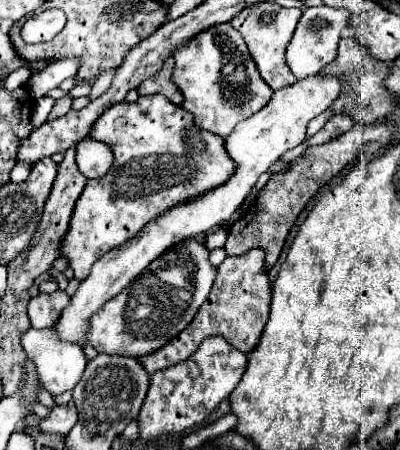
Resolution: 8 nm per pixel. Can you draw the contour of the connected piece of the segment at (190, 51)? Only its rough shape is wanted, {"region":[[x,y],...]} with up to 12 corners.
{"region":[[210,26],[174,54],[196,126],[226,138],[272,98],[242,34]]}

